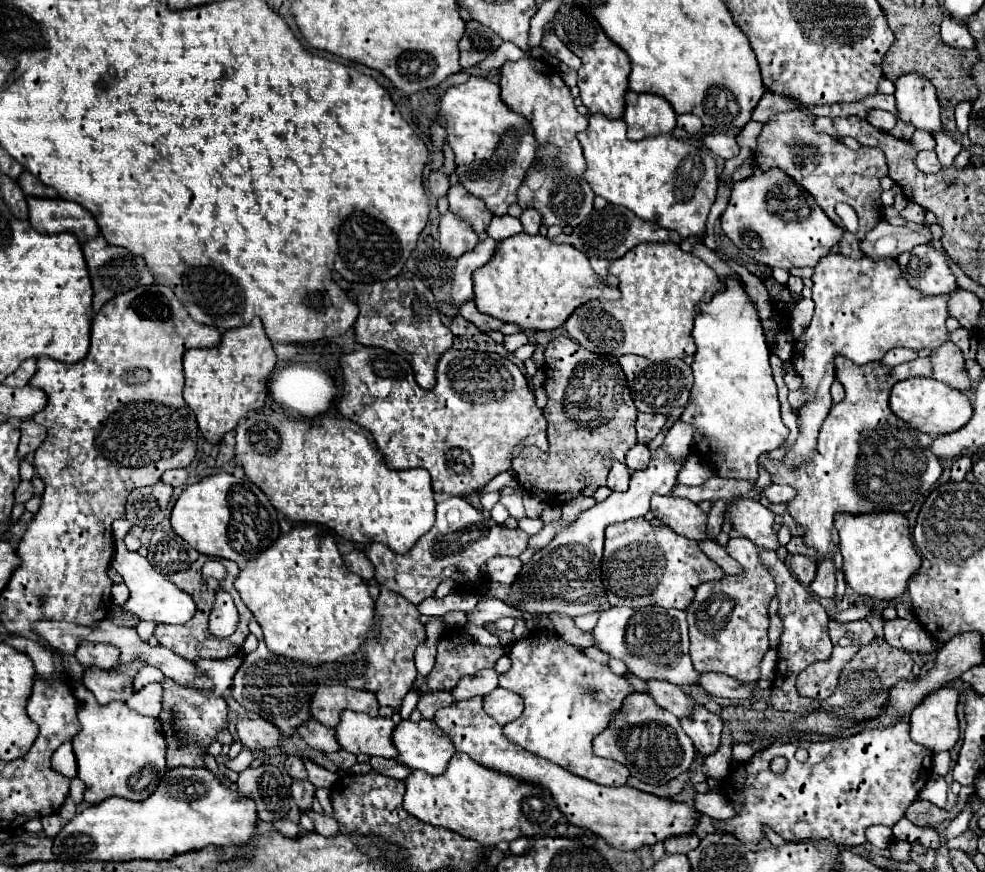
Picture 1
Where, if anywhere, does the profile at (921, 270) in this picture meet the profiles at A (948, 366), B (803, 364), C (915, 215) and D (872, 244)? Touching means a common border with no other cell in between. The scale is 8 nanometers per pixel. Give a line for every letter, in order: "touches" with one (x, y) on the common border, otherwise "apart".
A: apart
B: touches (913, 286)
C: apart
D: touches (912, 248)

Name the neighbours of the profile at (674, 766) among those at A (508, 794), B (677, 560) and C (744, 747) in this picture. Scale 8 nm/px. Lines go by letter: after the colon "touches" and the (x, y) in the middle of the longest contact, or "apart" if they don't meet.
A: apart
B: apart
C: apart

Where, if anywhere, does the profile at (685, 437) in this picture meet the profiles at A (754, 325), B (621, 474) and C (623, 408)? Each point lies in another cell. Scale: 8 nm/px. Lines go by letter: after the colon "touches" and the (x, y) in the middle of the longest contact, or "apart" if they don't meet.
A: touches (695, 432)
B: apart
C: apart

